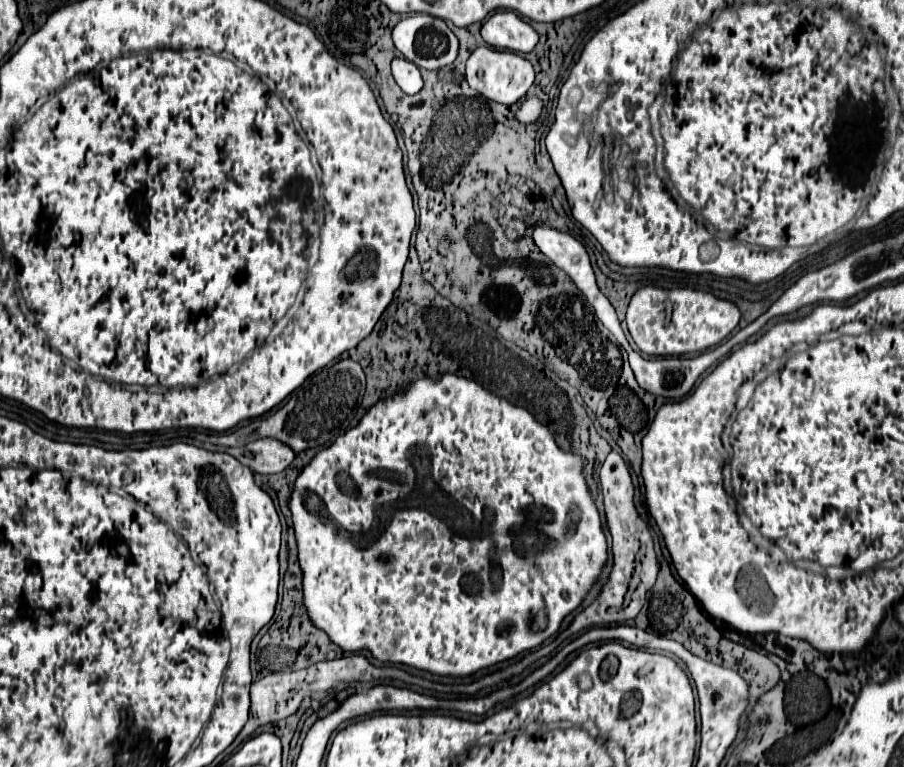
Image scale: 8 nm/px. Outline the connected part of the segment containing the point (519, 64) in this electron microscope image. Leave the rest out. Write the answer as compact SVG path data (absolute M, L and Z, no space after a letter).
M477 47L471 53L469 61L467 61L465 79L471 85L471 89L479 91L489 101L513 105L519 99L523 99L525 93L529 91L529 87L533 85L535 71L533 71L533 65L523 55L519 55L519 53L499 51L499 49L491 49L491 47Z

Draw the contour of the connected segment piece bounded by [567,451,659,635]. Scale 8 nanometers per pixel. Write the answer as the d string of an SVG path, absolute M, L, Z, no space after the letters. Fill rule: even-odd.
M611 451L599 471L601 489L603 489L603 503L605 503L605 519L611 533L611 551L613 551L613 569L607 579L607 583L601 587L599 595L591 605L587 605L581 613L575 615L575 619L569 623L567 631L569 635L577 635L583 629L595 627L595 625L613 625L623 623L627 619L637 617L645 603L645 593L653 587L657 577L657 559L653 551L653 539L647 529L647 525L641 521L639 513L635 511L633 503L633 483L629 469L623 461L623 457L617 451Z

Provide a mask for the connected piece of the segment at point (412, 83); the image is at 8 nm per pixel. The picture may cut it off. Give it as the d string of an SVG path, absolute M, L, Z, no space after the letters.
M395 57L393 63L393 77L397 81L397 85L407 93L407 95L415 95L417 91L421 91L423 87L423 79L419 73L419 67L415 67L411 61L403 59L403 57Z

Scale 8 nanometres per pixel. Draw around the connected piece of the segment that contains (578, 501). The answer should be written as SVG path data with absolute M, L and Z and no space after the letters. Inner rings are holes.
M447 375L441 381L433 383L429 377L423 377L423 381L411 385L411 389L403 393L403 397L379 401L365 413L357 427L349 429L331 447L315 455L315 459L297 477L289 501L299 547L299 565L303 569L303 595L313 625L323 629L329 639L343 651L369 649L379 661L405 663L437 675L455 677L471 675L483 667L511 659L521 651L541 645L545 639L557 633L563 617L579 607L607 559L607 541L601 531L601 519L581 469L583 461L579 461L579 457L571 453L563 453L557 447L549 429L531 419L531 413L511 405L509 401L503 401L501 397L495 397L493 393L487 393L481 385L475 385L475 381ZM423 561L455 561L455 567L447 567L443 571L437 565L423 567Z

